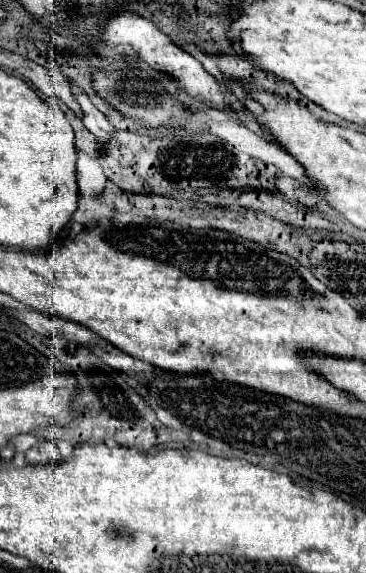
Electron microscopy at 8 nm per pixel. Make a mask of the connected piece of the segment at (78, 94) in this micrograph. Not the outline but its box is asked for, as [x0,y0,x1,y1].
[68,79,114,141]

